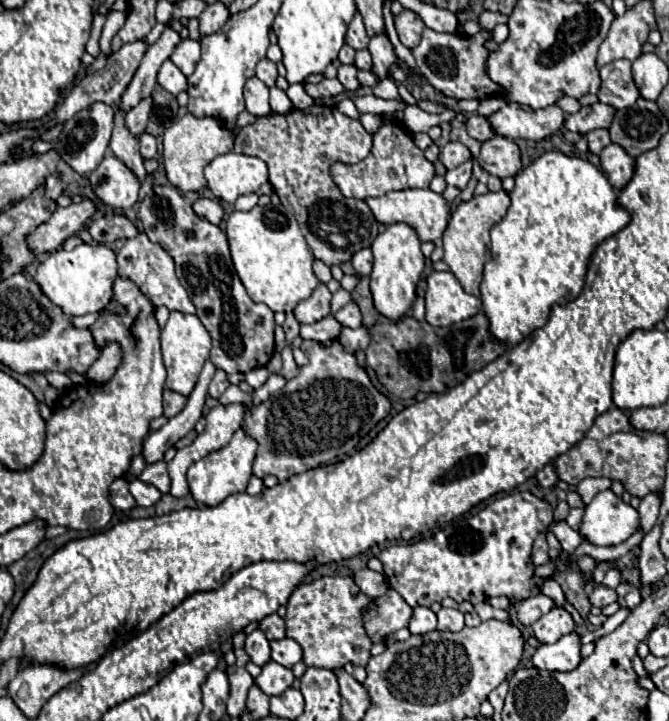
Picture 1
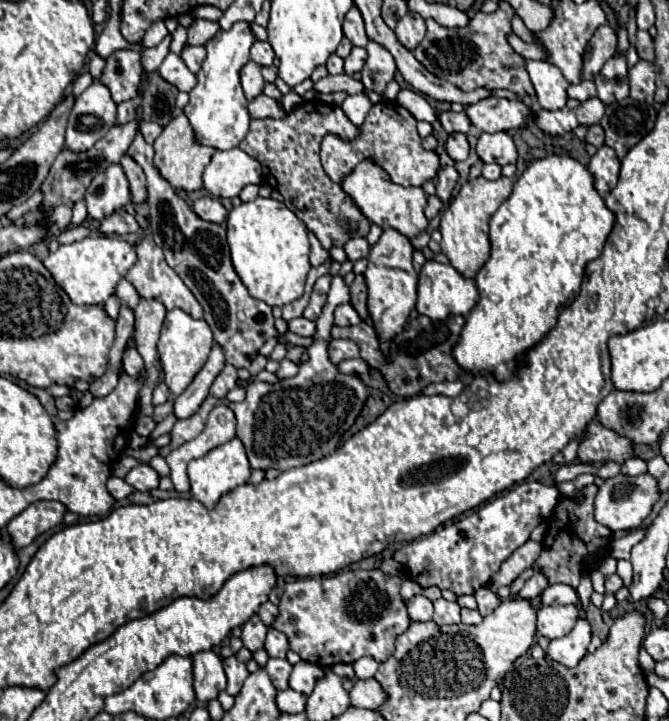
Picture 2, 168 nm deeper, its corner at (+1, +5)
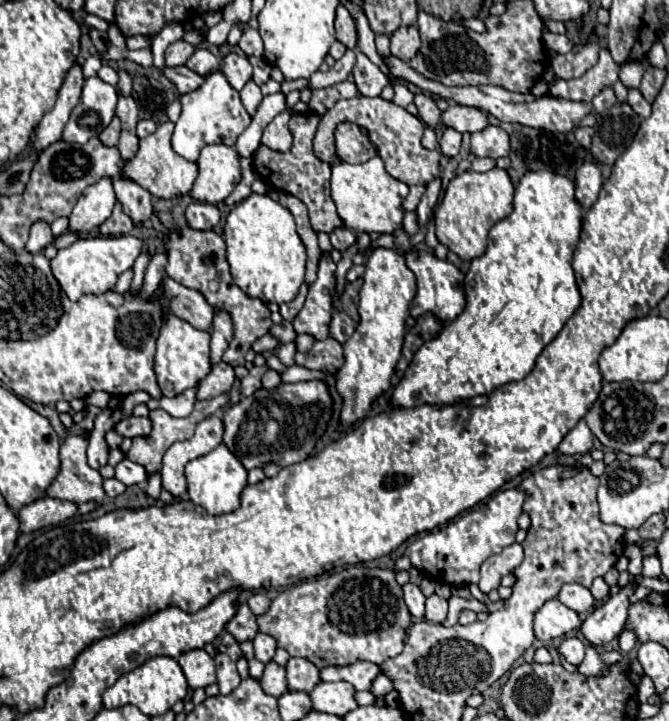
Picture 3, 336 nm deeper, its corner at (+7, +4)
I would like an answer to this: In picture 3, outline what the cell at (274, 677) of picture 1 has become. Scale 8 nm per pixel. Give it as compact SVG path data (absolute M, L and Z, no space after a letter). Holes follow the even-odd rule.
M269 661L265 665L265 673L263 673L263 679L261 679L261 689L267 695L273 695L273 697L285 695L289 691L287 679L285 679L285 667Z

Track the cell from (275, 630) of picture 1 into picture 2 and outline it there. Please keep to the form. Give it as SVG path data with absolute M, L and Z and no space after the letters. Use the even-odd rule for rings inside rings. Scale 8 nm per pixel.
M265 602L265 604L261 604L261 608L259 608L259 618L261 618L261 622L265 624L265 626L271 626L273 622L275 622L275 618L277 618L277 606L275 604L271 604L271 602Z

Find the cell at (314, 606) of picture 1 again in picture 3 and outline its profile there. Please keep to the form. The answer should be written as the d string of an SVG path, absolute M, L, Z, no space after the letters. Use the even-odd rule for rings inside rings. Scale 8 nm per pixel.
M351 565L329 577L307 579L281 591L271 601L269 611L257 617L257 625L291 657L309 659L317 667L325 667L331 661L329 651L333 651L333 665L339 667L357 661L379 665L401 653L411 615L395 581L395 571Z

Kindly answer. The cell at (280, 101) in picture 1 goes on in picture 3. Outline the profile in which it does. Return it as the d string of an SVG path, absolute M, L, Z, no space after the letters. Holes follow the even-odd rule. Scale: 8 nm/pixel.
M251 79L249 83L245 83L245 87L243 87L239 93L241 93L241 101L243 101L245 109L247 109L247 111L249 111L249 115L253 117L253 115L255 115L255 111L257 111L257 107L259 107L259 103L261 103L261 99L263 99L263 95L261 95L259 87L257 87L257 85L255 85L255 81Z

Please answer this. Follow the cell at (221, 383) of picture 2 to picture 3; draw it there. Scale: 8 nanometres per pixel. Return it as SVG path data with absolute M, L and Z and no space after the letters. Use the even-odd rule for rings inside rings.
M217 363L213 367L213 371L199 381L197 385L197 399L211 399L211 397L217 397L221 393L227 393L231 389L235 381L235 373L233 373L233 367L227 365L227 363Z

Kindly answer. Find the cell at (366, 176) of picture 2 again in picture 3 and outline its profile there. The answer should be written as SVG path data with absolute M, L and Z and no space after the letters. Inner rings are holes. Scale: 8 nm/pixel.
M373 157L365 163L337 163L333 165L331 175L331 199L337 207L337 215L341 217L343 225L355 231L365 233L393 233L397 227L401 227L403 211L401 201L407 197L409 187L401 183L399 179L393 179L379 157Z

